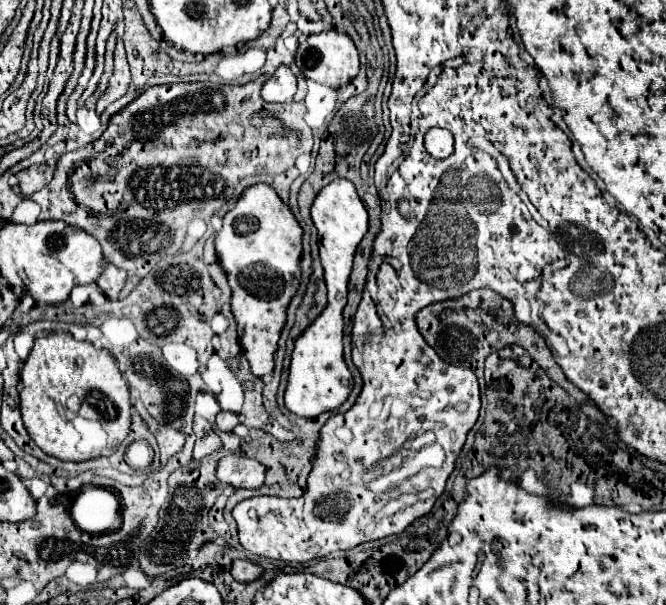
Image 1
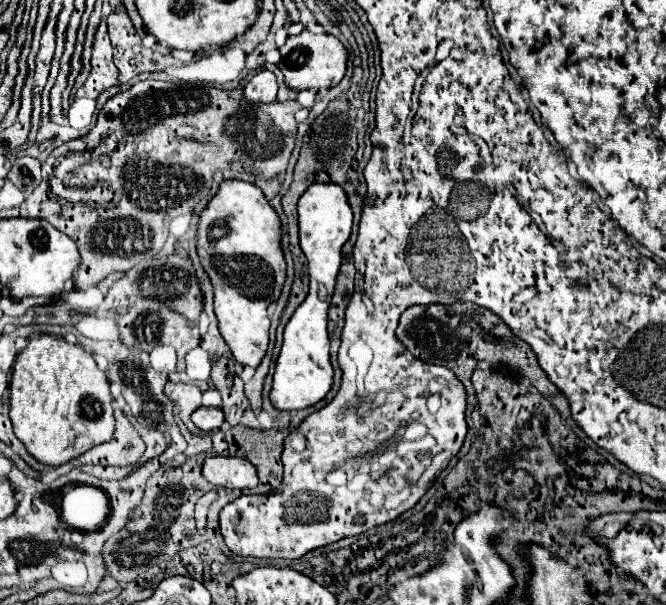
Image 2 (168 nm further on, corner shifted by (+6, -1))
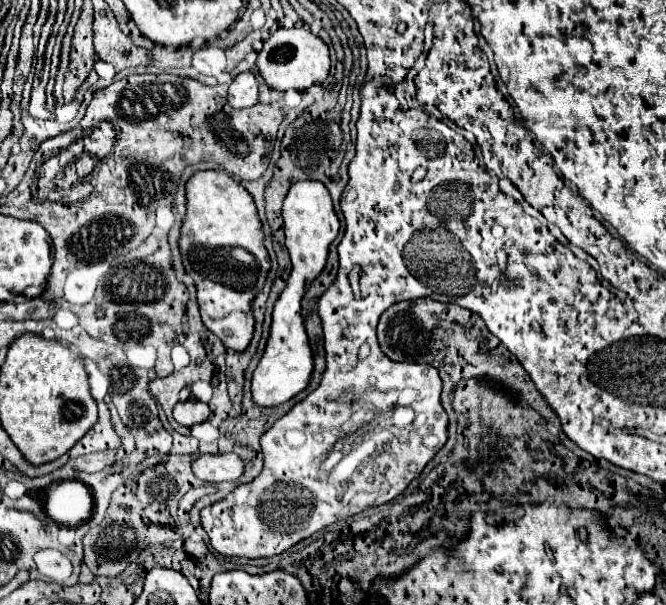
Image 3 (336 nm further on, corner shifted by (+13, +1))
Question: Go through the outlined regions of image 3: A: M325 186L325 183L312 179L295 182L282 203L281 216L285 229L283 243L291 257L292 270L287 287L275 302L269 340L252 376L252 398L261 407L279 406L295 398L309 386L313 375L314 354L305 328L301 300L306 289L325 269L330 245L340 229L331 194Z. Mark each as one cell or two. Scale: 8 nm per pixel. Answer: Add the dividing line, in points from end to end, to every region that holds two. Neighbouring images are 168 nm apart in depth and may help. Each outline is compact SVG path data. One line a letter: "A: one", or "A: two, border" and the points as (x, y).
A: one

